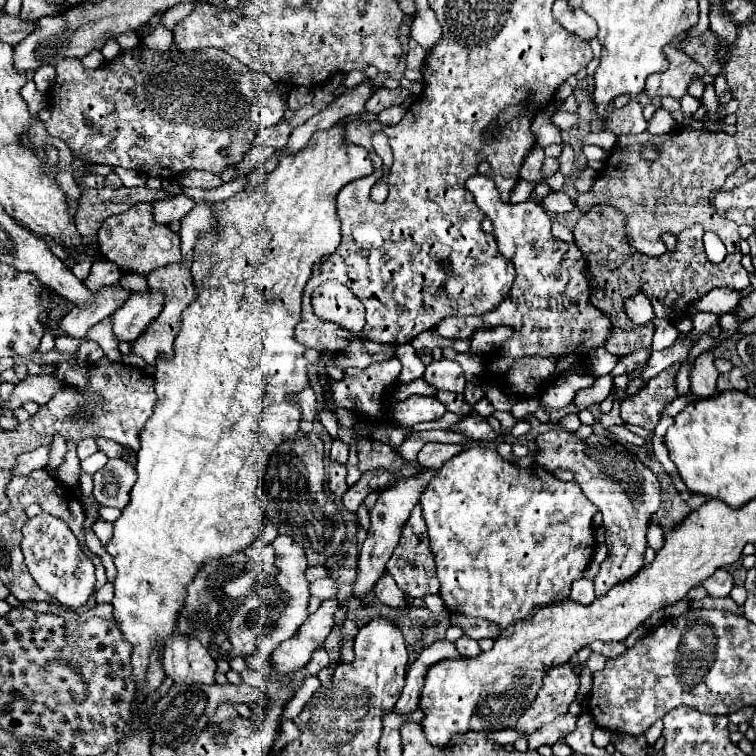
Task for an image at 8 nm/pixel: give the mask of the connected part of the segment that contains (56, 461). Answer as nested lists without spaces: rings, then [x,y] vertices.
[[[55,434],[51,443],[50,459],[47,467],[57,469],[62,464],[66,453],[66,440],[59,434]]]

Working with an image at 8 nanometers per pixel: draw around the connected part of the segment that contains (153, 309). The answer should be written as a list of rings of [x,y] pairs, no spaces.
[[[146,290],[130,294],[130,298],[114,312],[114,332],[118,340],[136,340],[144,332],[144,328],[148,328],[148,324],[158,318],[162,308],[162,292]]]

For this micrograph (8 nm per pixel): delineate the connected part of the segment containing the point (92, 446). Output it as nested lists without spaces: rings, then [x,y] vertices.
[[[94,438],[81,440],[80,444],[78,444],[78,448],[76,448],[76,454],[78,454],[80,460],[82,460],[82,458],[87,458],[90,454],[94,454],[94,452],[98,452],[98,444],[96,444]]]

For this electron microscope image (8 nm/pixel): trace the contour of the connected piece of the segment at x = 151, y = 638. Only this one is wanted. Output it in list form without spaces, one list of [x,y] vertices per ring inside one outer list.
[[[336,122],[330,130],[314,132],[310,142],[306,144],[306,148],[300,150],[298,154],[280,156],[276,168],[270,174],[266,174],[266,178],[262,178],[262,182],[256,188],[246,188],[246,190],[234,194],[232,198],[226,198],[222,202],[212,204],[212,214],[214,214],[214,220],[218,226],[214,232],[202,234],[196,242],[196,250],[194,250],[192,276],[196,282],[198,298],[182,314],[180,332],[174,340],[174,356],[172,358],[158,356],[158,360],[156,360],[154,380],[156,380],[158,402],[154,406],[152,418],[146,422],[146,426],[140,434],[142,448],[136,454],[138,480],[130,492],[130,504],[122,510],[122,516],[114,522],[114,538],[106,546],[106,552],[114,558],[114,564],[118,568],[118,576],[114,580],[116,590],[114,590],[114,600],[112,600],[114,618],[120,624],[120,630],[124,632],[124,638],[134,646],[132,668],[134,668],[134,682],[138,688],[138,696],[146,684],[144,676],[146,676],[146,668],[148,668],[150,650],[154,650],[158,644],[164,646],[166,640],[174,634],[174,624],[178,620],[178,612],[182,610],[182,602],[186,598],[186,586],[194,580],[200,566],[210,558],[228,556],[228,554],[234,554],[234,552],[240,552],[240,550],[252,546],[260,534],[260,528],[262,528],[262,518],[258,514],[260,478],[266,470],[270,454],[282,444],[284,436],[292,436],[300,424],[300,410],[296,406],[292,406],[286,400],[286,396],[296,394],[296,392],[310,386],[308,376],[306,376],[306,358],[304,358],[306,348],[294,340],[294,328],[300,322],[302,292],[304,292],[304,286],[312,274],[314,264],[318,264],[326,254],[332,254],[340,244],[340,220],[336,216],[336,204],[334,204],[336,194],[348,182],[370,176],[372,172],[374,172],[374,168],[372,168],[372,160],[368,158],[368,152],[362,146],[346,142],[344,140],[344,122]]]

